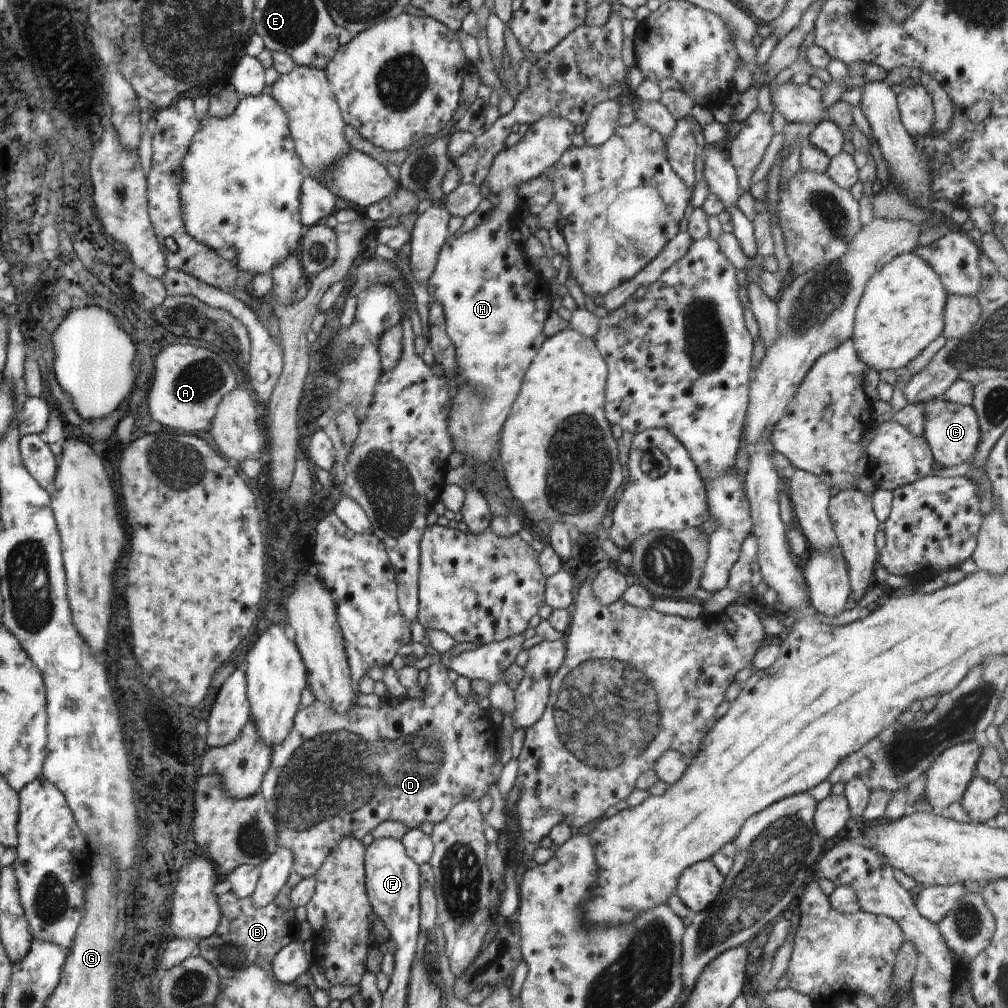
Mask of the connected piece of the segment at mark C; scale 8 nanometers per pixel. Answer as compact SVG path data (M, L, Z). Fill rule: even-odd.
M930 399L924 404L924 432L935 461L942 467L950 468L962 462L971 462L980 442L980 427L974 407L960 403L937 399Z

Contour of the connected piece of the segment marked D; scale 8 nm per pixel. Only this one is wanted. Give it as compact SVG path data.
M432 663L427 671L428 681L422 689L423 696L417 699L407 697L394 706L389 701L382 708L356 704L345 715L339 715L315 700L310 706L299 709L292 730L282 744L273 748L270 766L259 790L266 802L274 800L278 774L304 744L304 736L348 730L362 736L370 748L377 750L370 762L376 766L378 782L363 807L354 812L342 811L308 830L279 825L275 841L278 847L288 847L292 852L292 872L300 874L303 879L315 876L325 858L344 837L361 841L363 835L382 821L403 822L410 829L420 827L422 822L438 824L455 804L466 799L478 801L487 794L490 786L497 784L499 778L492 775L492 768L500 763L495 731L497 719L488 710L480 708L471 695L463 697L458 694L455 684L448 679L447 667Z

